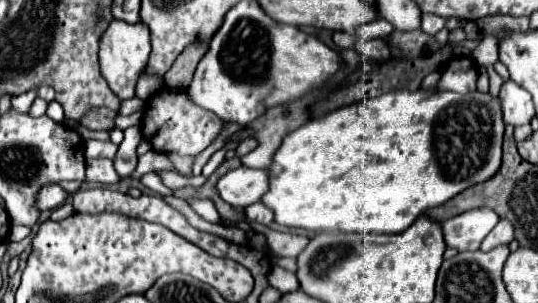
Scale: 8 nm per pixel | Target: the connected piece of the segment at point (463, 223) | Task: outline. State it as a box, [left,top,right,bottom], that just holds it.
[442,210,498,250]

